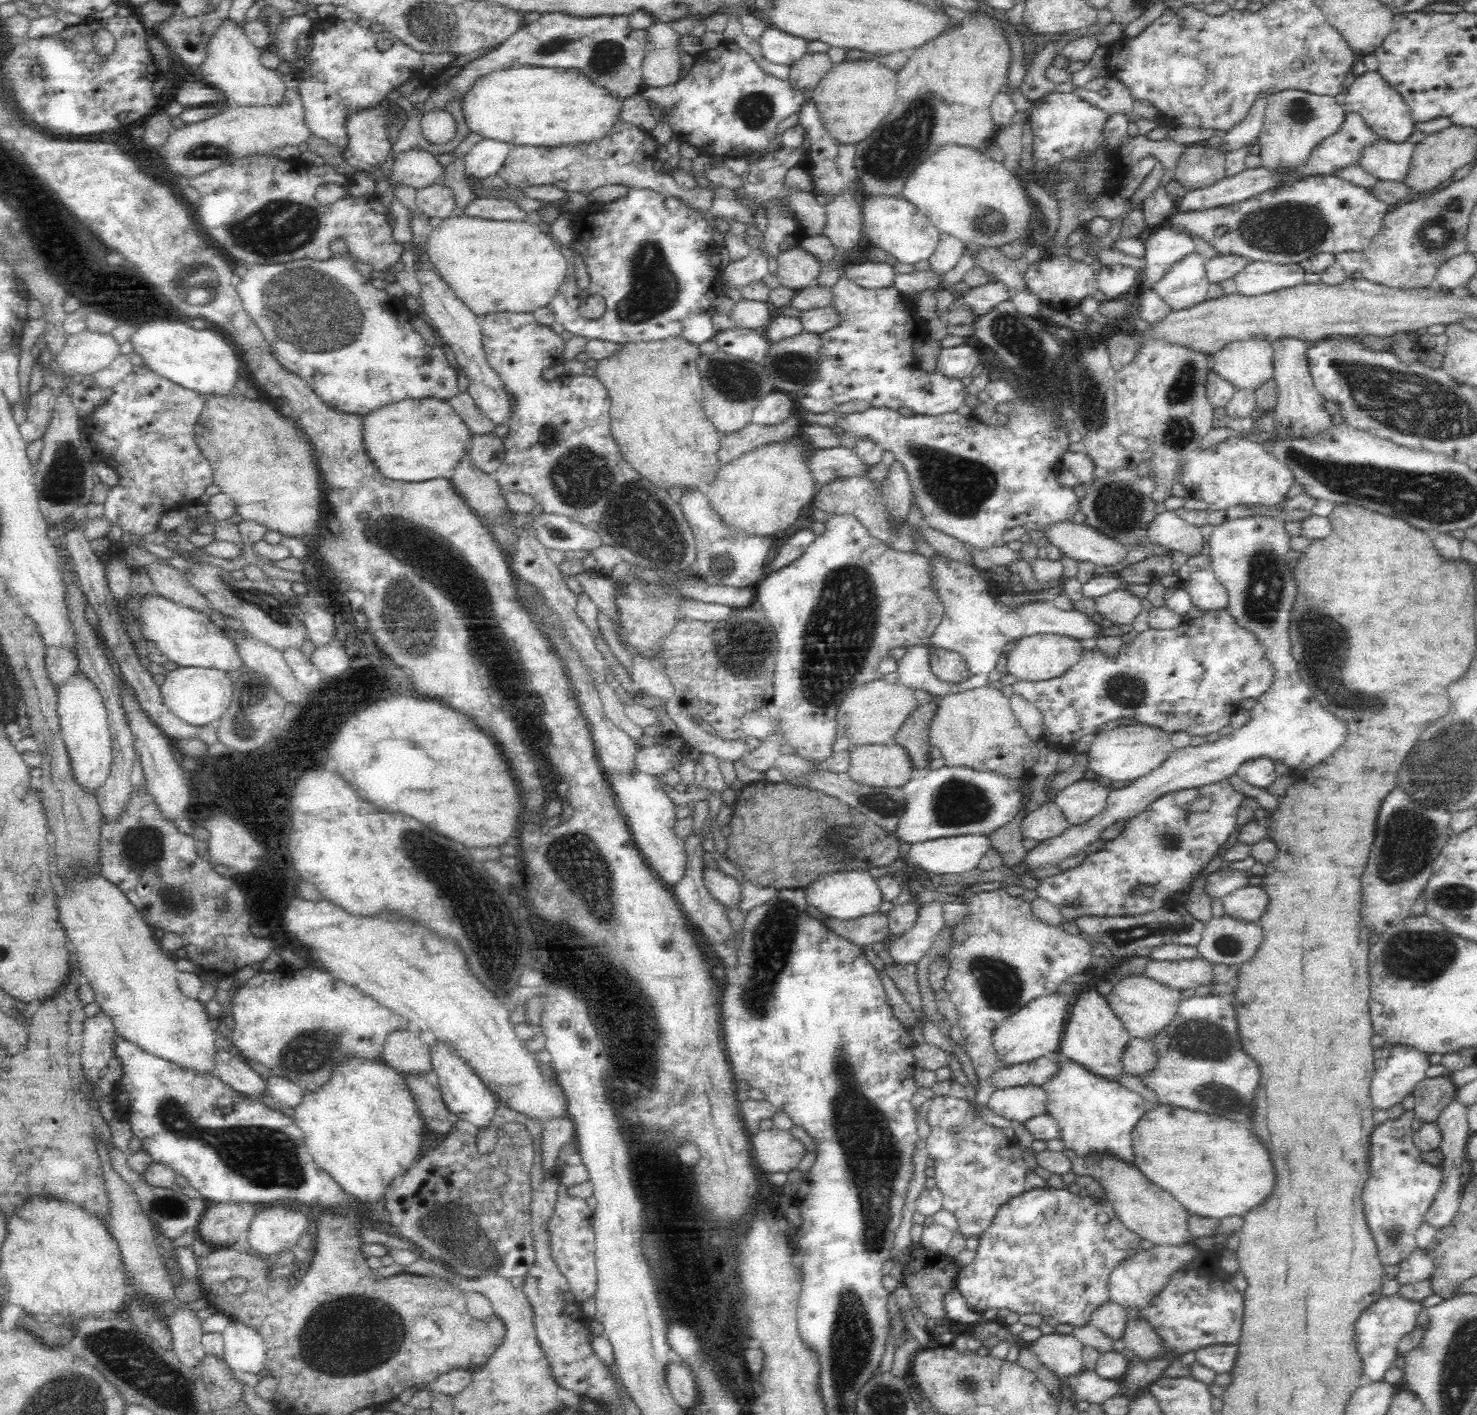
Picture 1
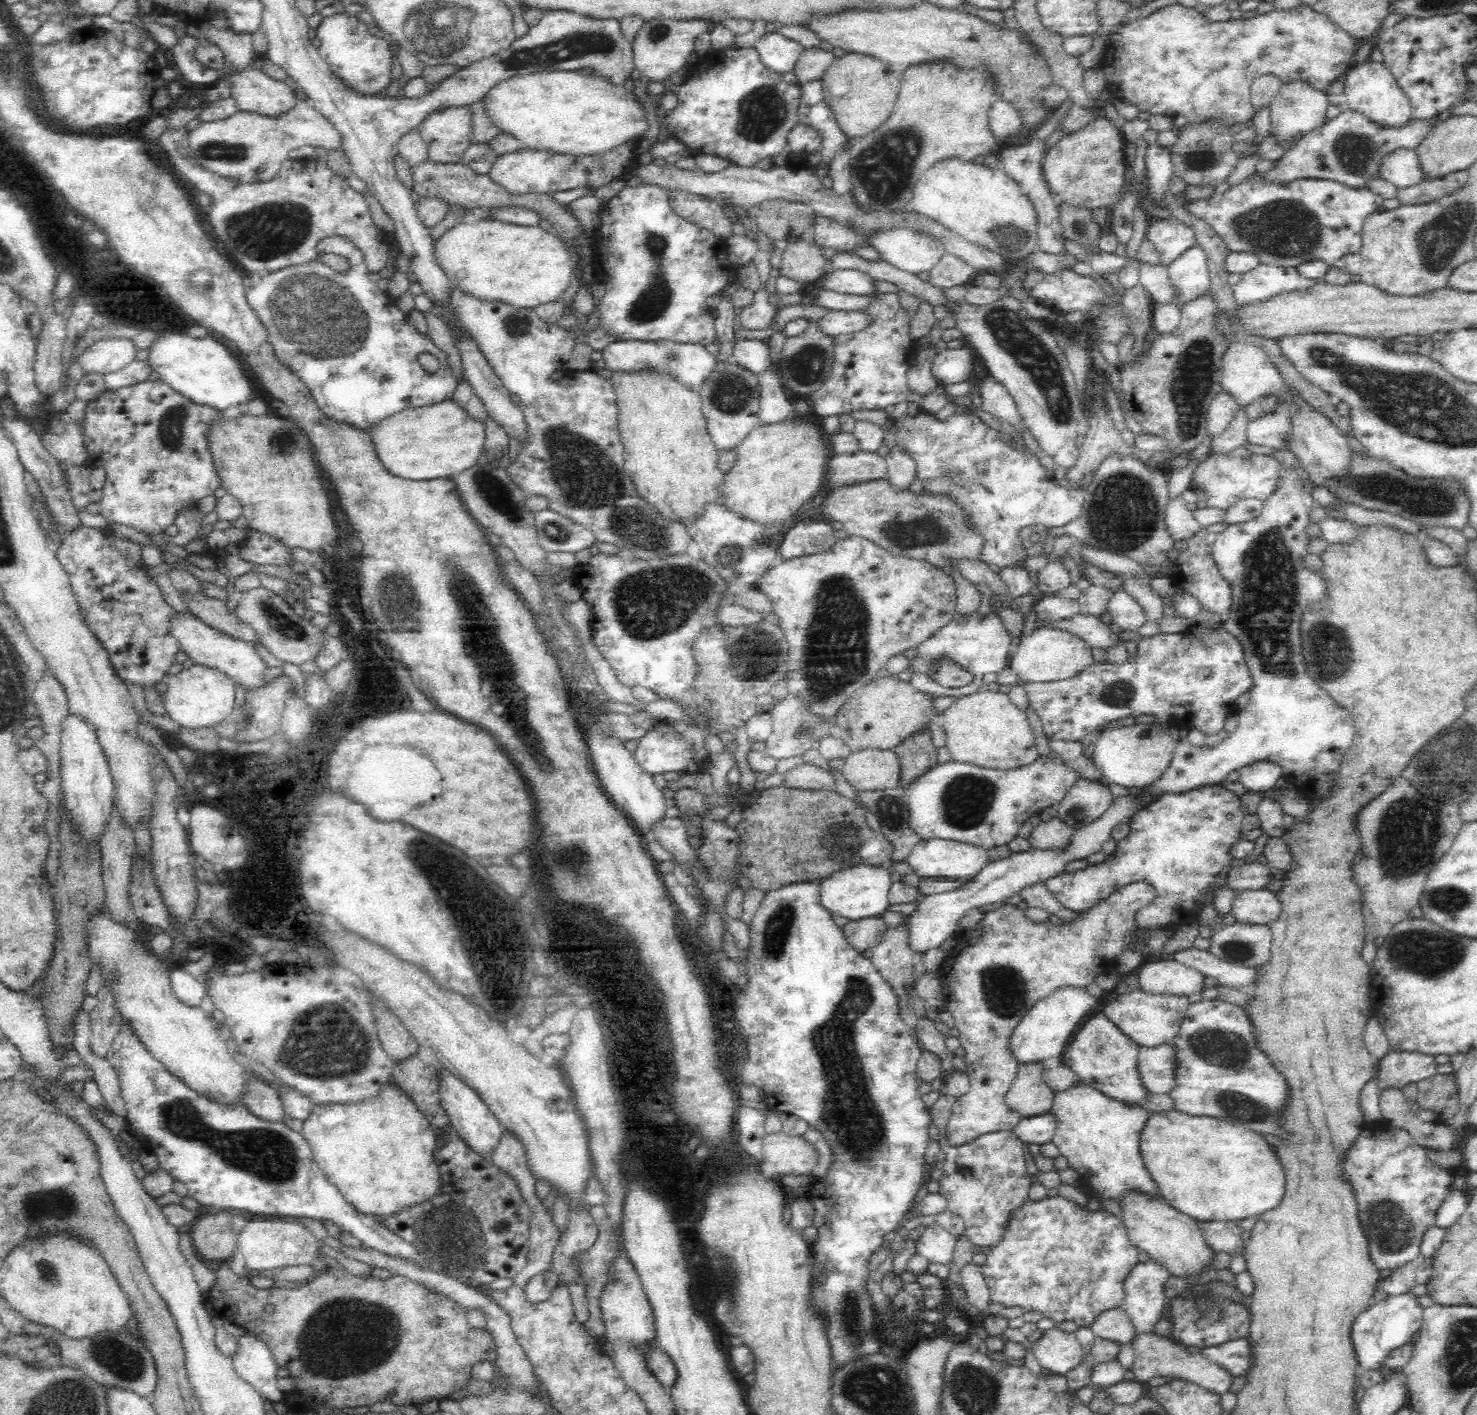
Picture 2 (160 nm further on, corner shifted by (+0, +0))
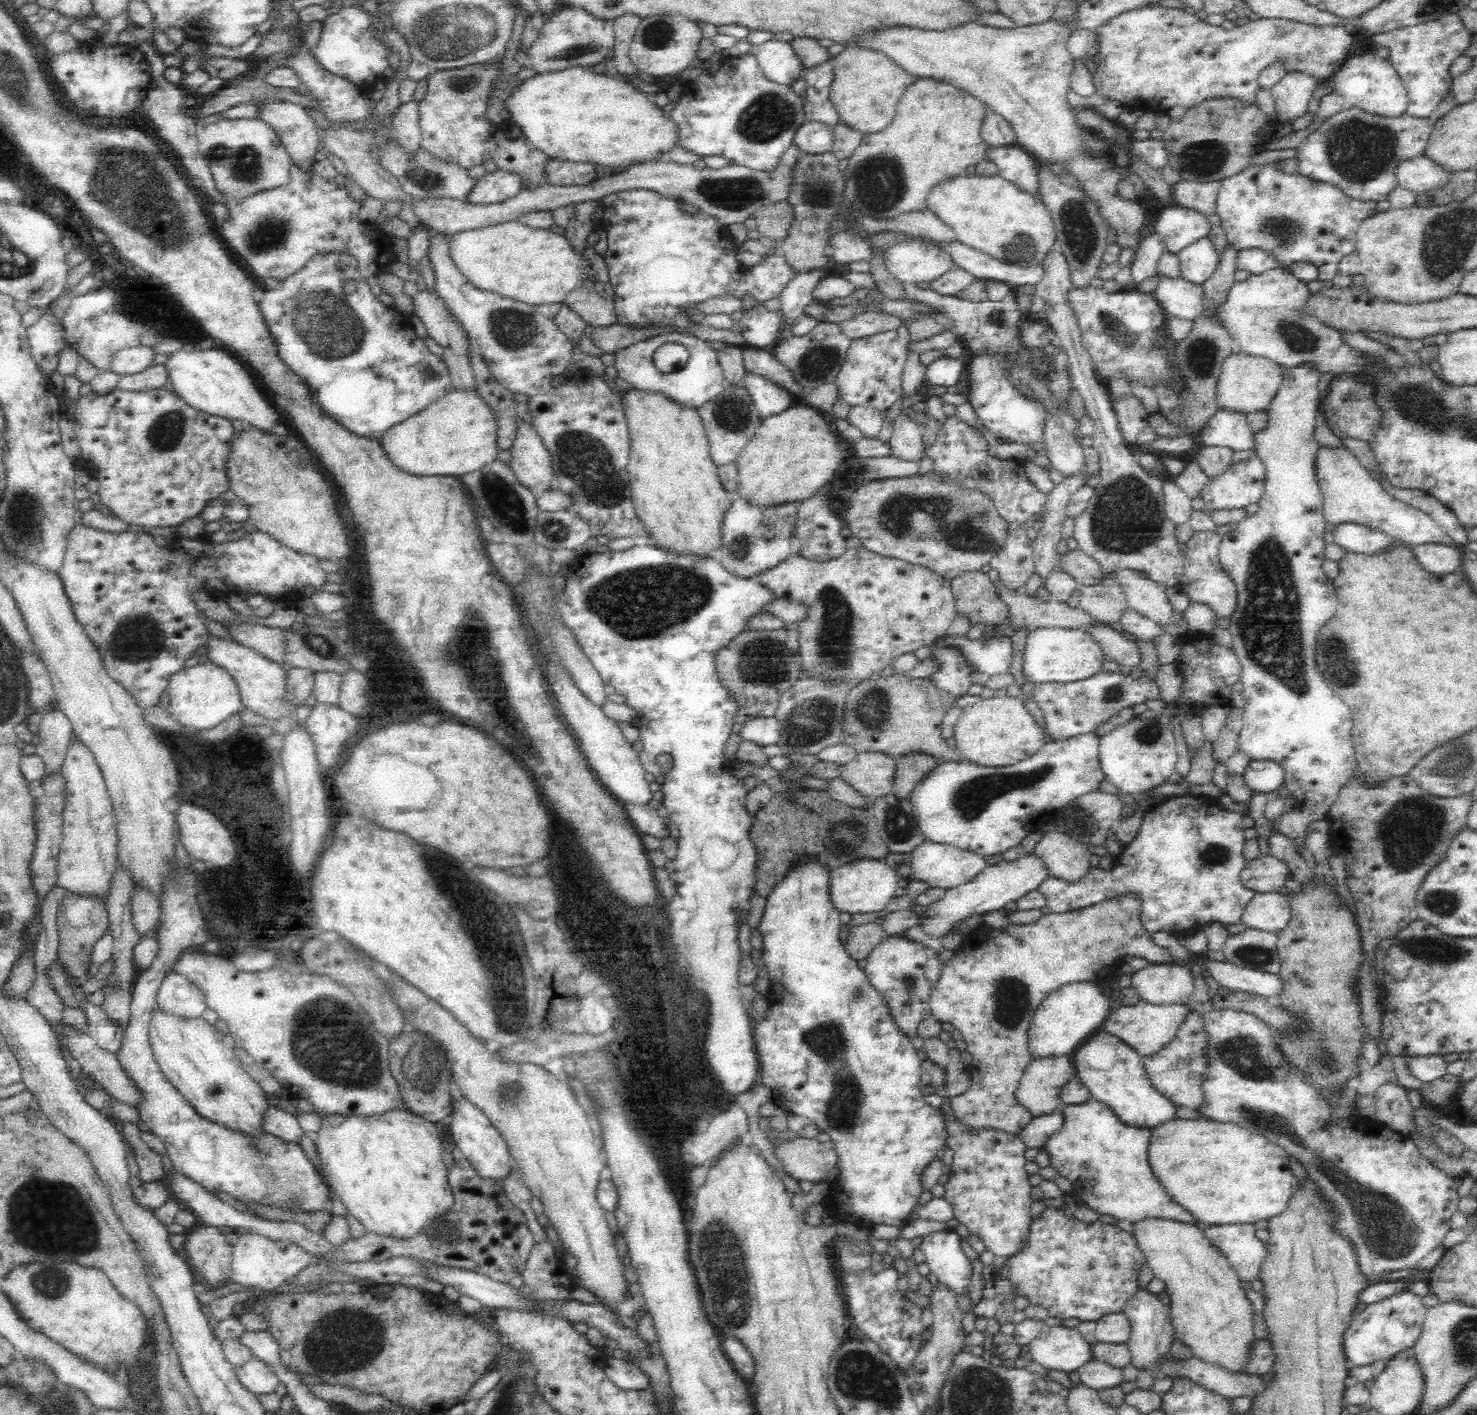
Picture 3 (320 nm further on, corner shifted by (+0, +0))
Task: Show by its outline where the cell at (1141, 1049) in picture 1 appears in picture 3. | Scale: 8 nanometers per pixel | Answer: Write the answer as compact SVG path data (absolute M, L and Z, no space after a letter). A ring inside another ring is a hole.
M1194 1010L1188 1014L1176 1036L1164 1048L1143 1057L1145 1072L1156 1092L1165 1096L1175 1106L1195 1109L1202 1103L1200 1079L1206 1066L1206 1058L1203 1057L1204 1049L1205 1032L1199 1019L1199 1013Z

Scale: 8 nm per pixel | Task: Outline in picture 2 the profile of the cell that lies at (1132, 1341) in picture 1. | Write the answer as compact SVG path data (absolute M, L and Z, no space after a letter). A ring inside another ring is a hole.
M1135 1331L1131 1341L1134 1358L1131 1371L1134 1380L1145 1383L1157 1376L1167 1376L1174 1379L1182 1379L1195 1382L1202 1388L1218 1394L1230 1391L1234 1376L1228 1374L1219 1364L1210 1362L1201 1352L1191 1353L1187 1347L1175 1343L1170 1337L1162 1336L1155 1331Z

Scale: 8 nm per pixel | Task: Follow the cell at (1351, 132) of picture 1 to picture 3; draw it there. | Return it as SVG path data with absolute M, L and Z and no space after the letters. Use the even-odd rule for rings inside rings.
M1449 93L1428 118L1421 120L1409 116L1383 118L1347 106L1318 124L1318 128L1296 147L1295 172L1336 185L1356 200L1387 200L1387 194L1398 185L1394 176L1396 165L1400 160L1422 155L1436 122L1458 105Z

